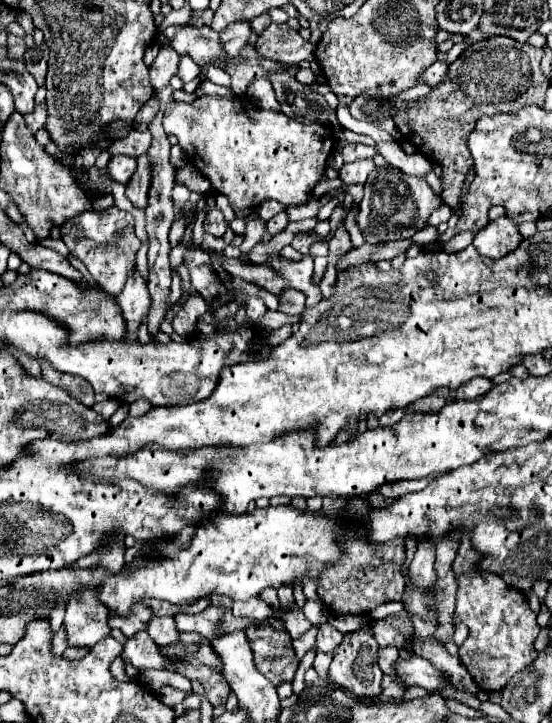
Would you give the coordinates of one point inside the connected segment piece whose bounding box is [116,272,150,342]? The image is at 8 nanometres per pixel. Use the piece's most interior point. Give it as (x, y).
(134, 300)

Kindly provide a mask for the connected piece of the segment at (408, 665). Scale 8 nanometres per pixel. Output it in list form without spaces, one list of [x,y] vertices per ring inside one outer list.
[[[410,654],[406,662],[398,660],[394,668],[408,686],[420,686],[426,688],[428,692],[436,692],[442,686],[450,686],[446,676],[442,676],[442,672],[434,668],[434,664],[430,664],[426,658],[420,658],[416,654]]]

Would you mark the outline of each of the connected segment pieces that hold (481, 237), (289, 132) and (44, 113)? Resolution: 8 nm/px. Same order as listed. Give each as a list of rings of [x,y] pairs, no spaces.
[[[500,216],[496,220],[490,220],[482,230],[478,230],[472,244],[478,254],[498,260],[516,250],[520,242],[522,236],[518,232],[518,226],[508,216]]]
[[[200,96],[196,102],[178,102],[164,114],[166,134],[178,138],[180,148],[194,162],[194,166],[210,180],[212,188],[228,196],[234,210],[244,210],[250,204],[260,206],[264,200],[278,200],[280,204],[304,204],[306,192],[314,188],[324,174],[326,160],[334,148],[334,132],[324,124],[302,124],[282,112],[248,106],[240,98],[226,100],[216,96]]]
[[[36,104],[34,112],[26,114],[24,120],[26,120],[26,126],[30,128],[30,132],[36,134],[40,128],[46,126],[46,120],[48,120],[48,108],[46,108],[46,104]]]

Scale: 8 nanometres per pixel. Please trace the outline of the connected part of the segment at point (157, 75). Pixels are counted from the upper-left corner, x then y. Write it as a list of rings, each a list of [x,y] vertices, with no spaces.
[[[162,48],[150,66],[150,84],[154,90],[164,88],[178,72],[178,54],[174,48]]]

